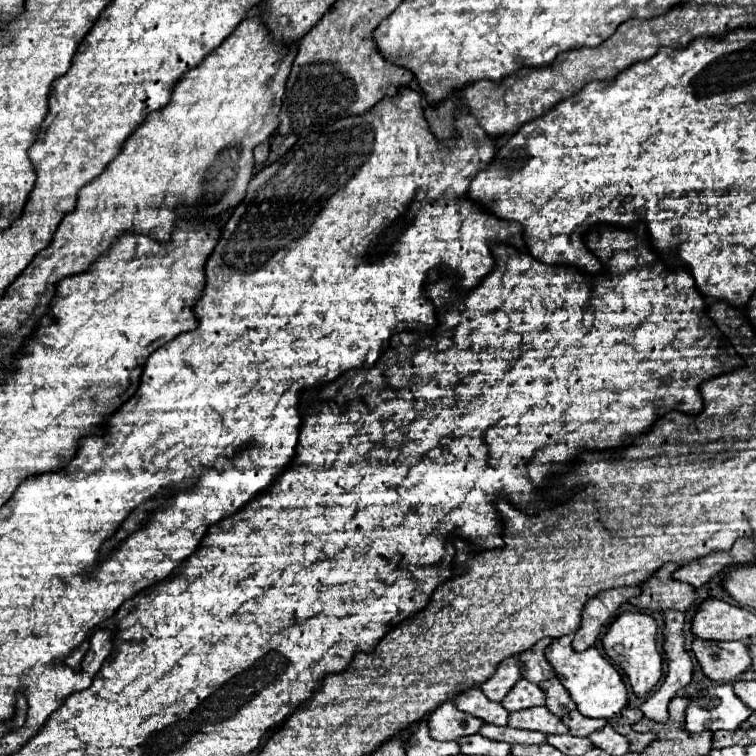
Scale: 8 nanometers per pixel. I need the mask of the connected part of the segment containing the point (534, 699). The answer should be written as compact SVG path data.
M520 679L512 687L512 691L500 701L500 705L504 705L506 711L520 711L520 709L544 705L544 693L538 685L526 681L526 679Z

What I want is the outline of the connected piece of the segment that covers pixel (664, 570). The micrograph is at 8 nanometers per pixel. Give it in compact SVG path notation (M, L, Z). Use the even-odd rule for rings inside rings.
M676 563L662 565L656 573L652 573L652 577L640 583L642 593L630 603L638 609L650 609L650 611L664 611L664 609L686 611L694 603L694 587L672 579L670 573L674 573L676 567L680 565Z

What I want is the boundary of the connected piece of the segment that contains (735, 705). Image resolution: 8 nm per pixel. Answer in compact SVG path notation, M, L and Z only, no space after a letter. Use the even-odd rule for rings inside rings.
M730 683L714 685L704 689L696 699L690 697L690 705L686 707L684 729L688 733L700 733L702 727L708 731L734 731L742 721L752 715L748 707L734 695Z

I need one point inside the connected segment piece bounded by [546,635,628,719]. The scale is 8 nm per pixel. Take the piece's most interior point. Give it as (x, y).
(595, 686)

